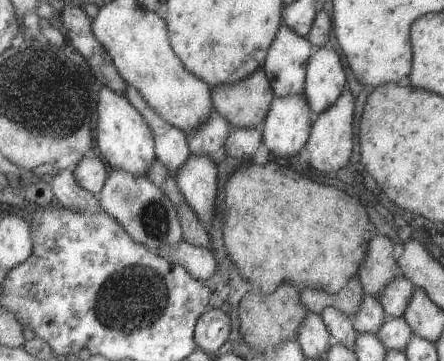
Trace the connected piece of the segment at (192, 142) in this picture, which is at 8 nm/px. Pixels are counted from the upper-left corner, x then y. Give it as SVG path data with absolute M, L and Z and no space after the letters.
M212 109L208 119L200 127L185 134L190 153L192 155L204 153L214 161L214 164L219 164L225 156L224 141L230 129L228 121L217 113L216 109Z

